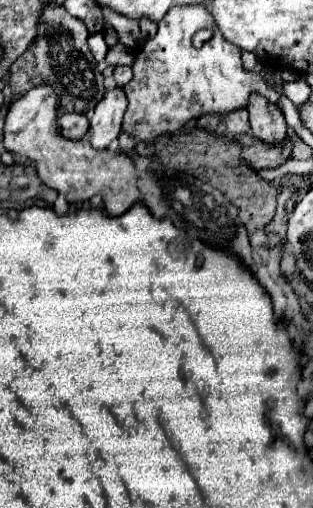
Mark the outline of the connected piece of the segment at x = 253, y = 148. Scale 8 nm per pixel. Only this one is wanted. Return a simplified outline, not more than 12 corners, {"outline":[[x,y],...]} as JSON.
{"outline":[[252,134],[236,138],[242,158],[260,170],[278,168],[292,156],[292,140],[268,146]]}

